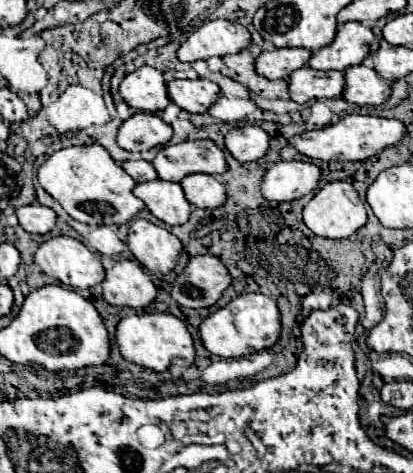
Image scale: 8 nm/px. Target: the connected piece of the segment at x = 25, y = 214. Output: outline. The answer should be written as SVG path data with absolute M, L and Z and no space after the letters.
M30 204L16 210L20 226L30 234L48 234L56 224L56 212L42 204Z

